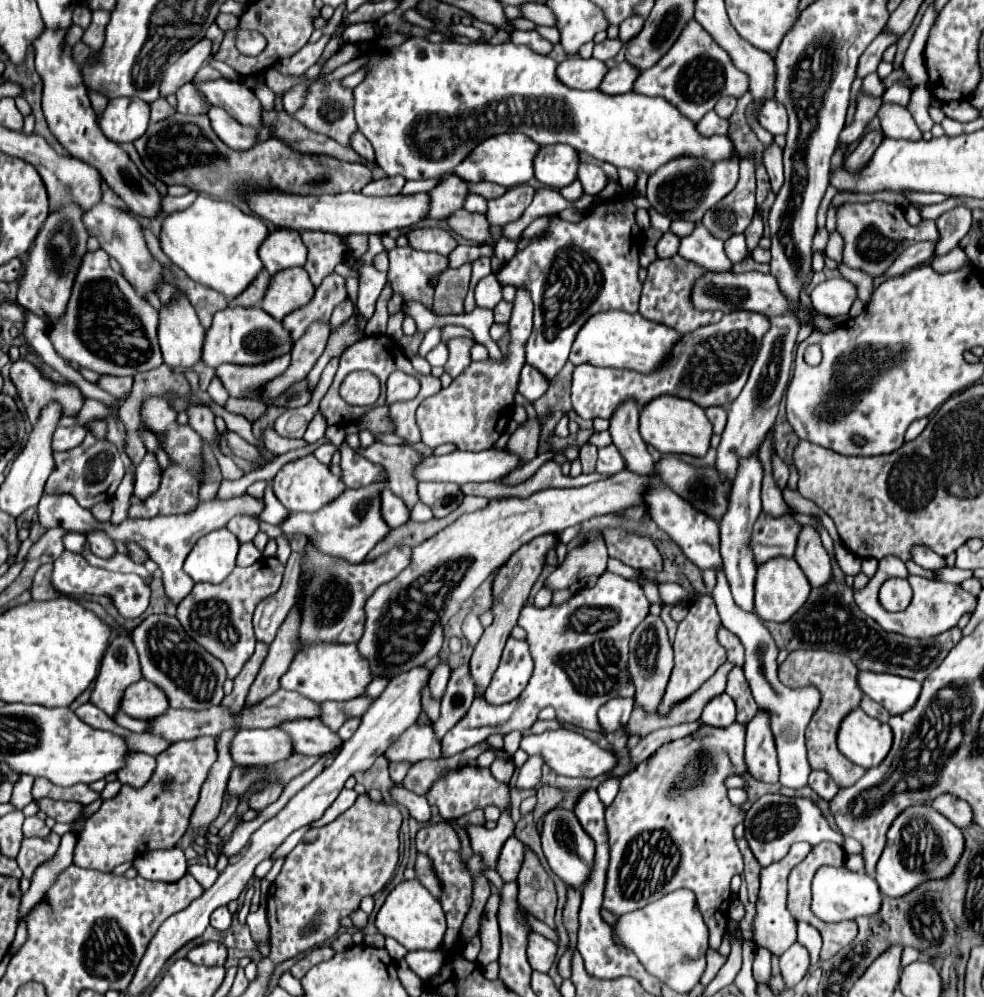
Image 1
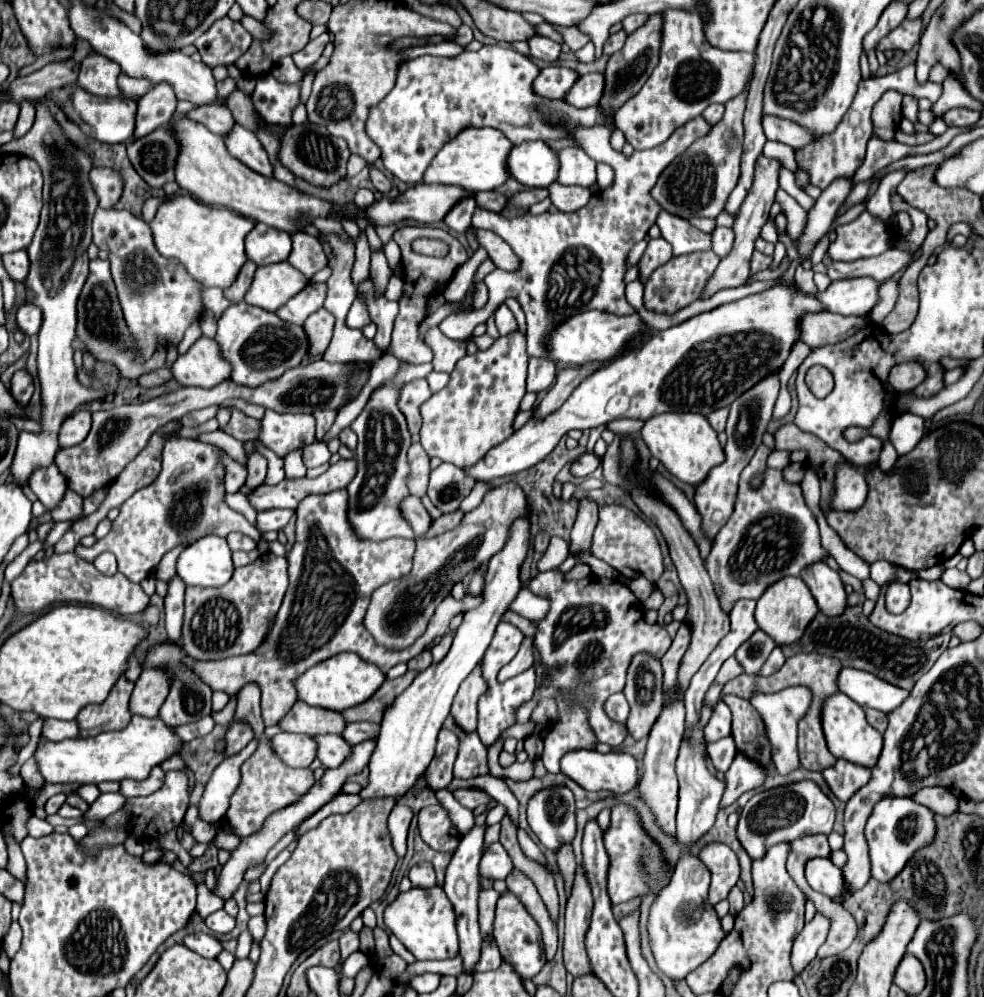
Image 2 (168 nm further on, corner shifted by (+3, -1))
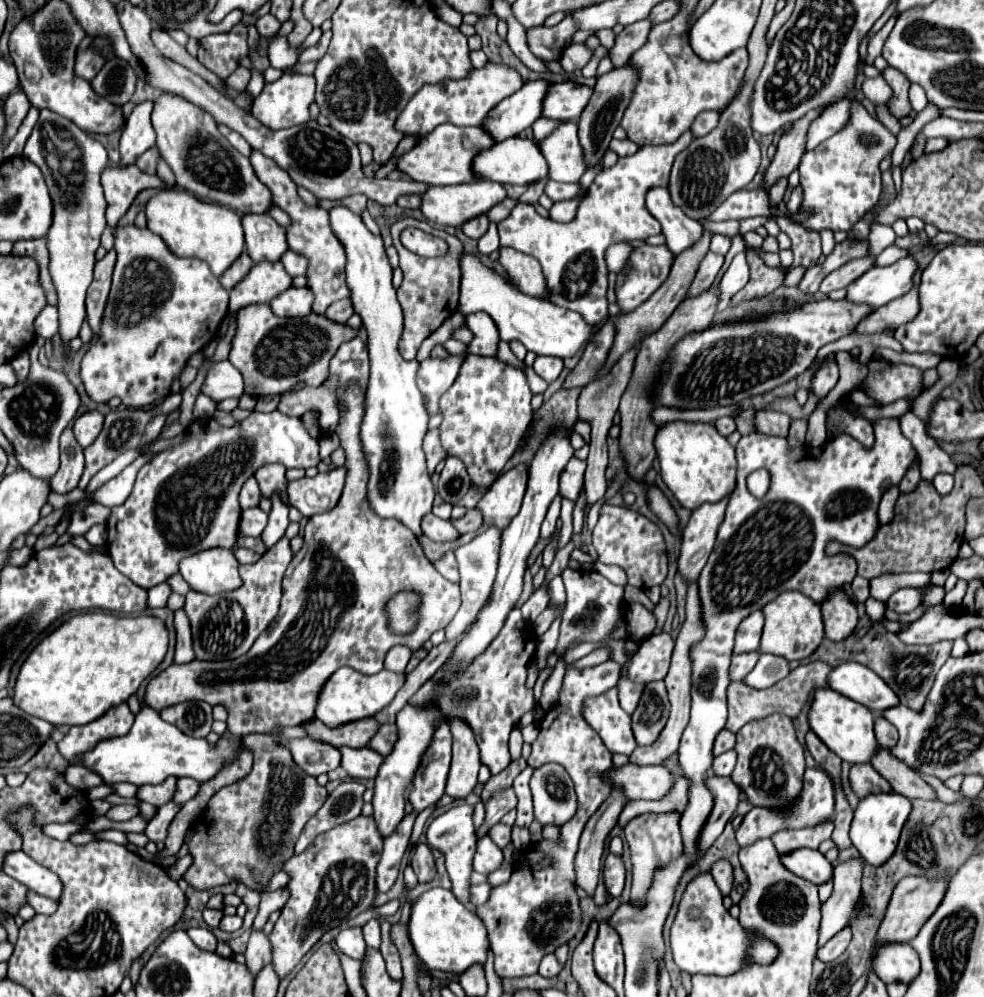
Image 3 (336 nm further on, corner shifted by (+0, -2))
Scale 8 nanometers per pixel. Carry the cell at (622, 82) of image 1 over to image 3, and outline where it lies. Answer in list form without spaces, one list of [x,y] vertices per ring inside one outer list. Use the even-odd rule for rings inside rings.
[[[551,83],[551,89],[547,89],[547,97],[543,99],[543,117],[557,121],[577,121],[591,93],[593,89],[579,83]]]

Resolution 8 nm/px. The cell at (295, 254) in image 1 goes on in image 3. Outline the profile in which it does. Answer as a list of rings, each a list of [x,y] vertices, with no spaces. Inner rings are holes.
[[[265,213],[243,215],[241,221],[245,229],[247,253],[253,257],[253,261],[279,261],[287,251],[285,229]]]

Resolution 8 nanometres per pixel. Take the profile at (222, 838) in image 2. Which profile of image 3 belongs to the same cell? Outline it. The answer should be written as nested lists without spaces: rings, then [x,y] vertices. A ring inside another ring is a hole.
[[[359,815],[355,821],[347,821],[327,833],[321,833],[303,853],[291,857],[283,865],[283,871],[291,875],[287,885],[291,897],[269,935],[273,943],[273,965],[281,979],[301,961],[323,933],[331,927],[343,925],[343,915],[347,925],[373,903],[375,867],[381,859],[381,851],[383,841],[373,817]]]

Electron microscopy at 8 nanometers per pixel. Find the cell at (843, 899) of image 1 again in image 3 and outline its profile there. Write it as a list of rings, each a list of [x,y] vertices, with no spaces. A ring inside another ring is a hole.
[[[795,849],[793,853],[781,855],[781,863],[791,873],[795,873],[815,885],[821,885],[833,877],[831,863],[817,849],[815,851],[813,849]]]

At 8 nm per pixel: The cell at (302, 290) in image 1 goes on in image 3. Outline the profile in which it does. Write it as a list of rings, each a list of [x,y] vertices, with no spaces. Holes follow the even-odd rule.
[[[261,261],[251,267],[251,273],[235,289],[229,291],[231,305],[229,311],[237,313],[237,309],[243,309],[245,305],[253,303],[269,303],[273,297],[283,293],[291,287],[291,277],[283,269],[281,261]]]

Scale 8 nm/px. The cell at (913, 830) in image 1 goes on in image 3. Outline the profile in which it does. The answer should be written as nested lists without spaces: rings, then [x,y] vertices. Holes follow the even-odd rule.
[[[869,793],[863,799],[859,799],[851,823],[851,841],[861,853],[861,857],[871,865],[883,865],[893,855],[901,827],[905,825],[909,813],[911,813],[911,801],[897,793]]]

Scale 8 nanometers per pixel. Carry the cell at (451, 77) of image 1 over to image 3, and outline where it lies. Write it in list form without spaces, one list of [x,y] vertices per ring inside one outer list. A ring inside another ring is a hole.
[[[487,63],[483,69],[473,69],[467,79],[463,81],[441,81],[437,85],[425,85],[421,87],[407,107],[397,117],[397,129],[405,135],[419,135],[425,137],[431,129],[435,129],[441,123],[455,123],[455,125],[481,125],[483,119],[487,119],[487,113],[505,97],[515,93],[523,85],[519,73],[507,65]]]

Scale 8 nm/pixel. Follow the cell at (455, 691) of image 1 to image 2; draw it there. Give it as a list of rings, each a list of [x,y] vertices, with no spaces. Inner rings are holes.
[[[452,716],[446,718],[443,724],[446,730],[452,730],[454,734],[460,736],[460,752],[454,764],[454,778],[474,778],[480,774],[488,774],[486,766],[486,748],[478,736],[478,732],[460,732],[456,728],[456,720]]]

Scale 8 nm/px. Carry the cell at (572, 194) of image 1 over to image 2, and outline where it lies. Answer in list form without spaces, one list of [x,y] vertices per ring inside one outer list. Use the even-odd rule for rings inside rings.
[[[554,182],[550,188],[550,200],[552,204],[560,210],[560,212],[572,212],[578,210],[580,206],[588,204],[588,200],[592,198],[592,192],[588,188],[582,186],[562,186],[558,182]]]

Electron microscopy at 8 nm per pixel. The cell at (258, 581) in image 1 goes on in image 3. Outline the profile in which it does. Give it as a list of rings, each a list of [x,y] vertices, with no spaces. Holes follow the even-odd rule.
[[[283,537],[279,543],[276,543],[253,565],[241,565],[239,567],[239,575],[243,577],[243,585],[235,591],[227,591],[227,593],[219,593],[219,595],[203,595],[197,591],[189,591],[187,593],[187,601],[185,601],[185,613],[189,617],[191,623],[191,631],[193,631],[193,649],[199,661],[225,661],[225,659],[237,659],[241,655],[245,655],[253,641],[267,629],[267,625],[275,619],[277,611],[279,611],[279,601],[281,601],[281,579],[283,573],[287,569],[287,565],[293,559],[293,551],[289,547],[289,539]]]

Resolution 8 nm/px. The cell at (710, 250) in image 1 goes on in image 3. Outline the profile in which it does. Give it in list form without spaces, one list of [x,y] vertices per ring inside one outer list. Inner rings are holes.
[[[655,187],[647,191],[647,209],[661,223],[663,235],[667,239],[667,247],[679,255],[695,241],[699,241],[703,227],[699,221],[687,217],[677,205],[673,205],[667,187]]]

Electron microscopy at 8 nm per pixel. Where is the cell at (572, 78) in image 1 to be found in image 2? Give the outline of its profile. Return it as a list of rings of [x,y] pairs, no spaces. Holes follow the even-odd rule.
[[[548,66],[540,72],[540,76],[534,80],[534,88],[540,96],[546,98],[564,98],[568,94],[568,88],[576,84],[580,74],[572,68],[564,66]]]

